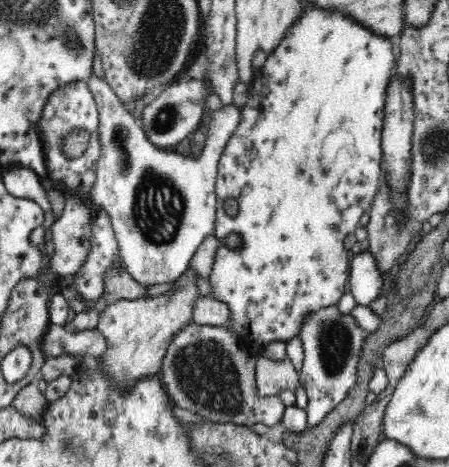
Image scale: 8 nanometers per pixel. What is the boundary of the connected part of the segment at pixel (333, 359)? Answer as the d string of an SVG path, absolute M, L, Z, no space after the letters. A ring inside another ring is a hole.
M337 305L314 310L302 317L302 324L298 326L297 336L303 344L304 360L300 370L300 385L308 396L306 406L308 426L319 424L347 395L357 382L357 367L363 354L364 344L367 342L368 332L360 325L357 318L350 314L341 314Z

